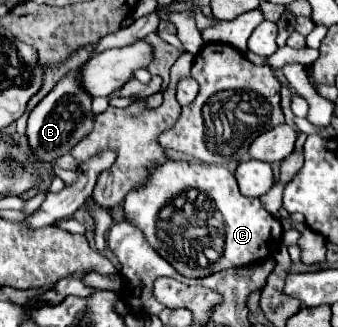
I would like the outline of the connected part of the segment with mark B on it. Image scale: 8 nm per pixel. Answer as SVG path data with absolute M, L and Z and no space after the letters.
M72 71L30 113L26 135L34 157L40 163L52 163L54 159L66 155L66 151L70 151L82 137L86 137L86 133L90 133L92 127L94 127L92 99L78 85L78 71Z

